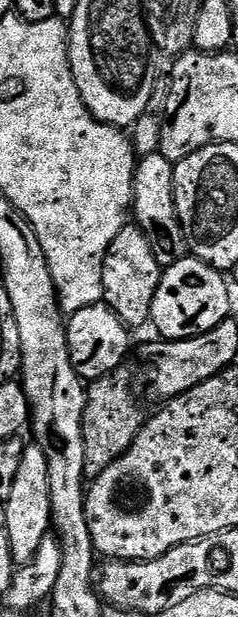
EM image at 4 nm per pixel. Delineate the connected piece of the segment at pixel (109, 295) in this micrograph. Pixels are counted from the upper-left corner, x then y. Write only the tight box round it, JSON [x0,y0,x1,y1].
[102,225,163,329]

